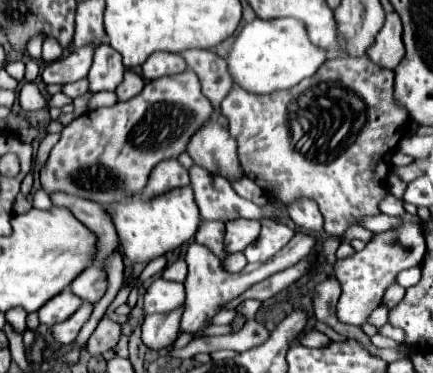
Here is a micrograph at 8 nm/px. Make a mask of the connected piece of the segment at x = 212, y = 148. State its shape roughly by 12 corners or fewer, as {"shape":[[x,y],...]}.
{"shape":[[217,118],[189,140],[195,164],[239,178],[237,146]]}

